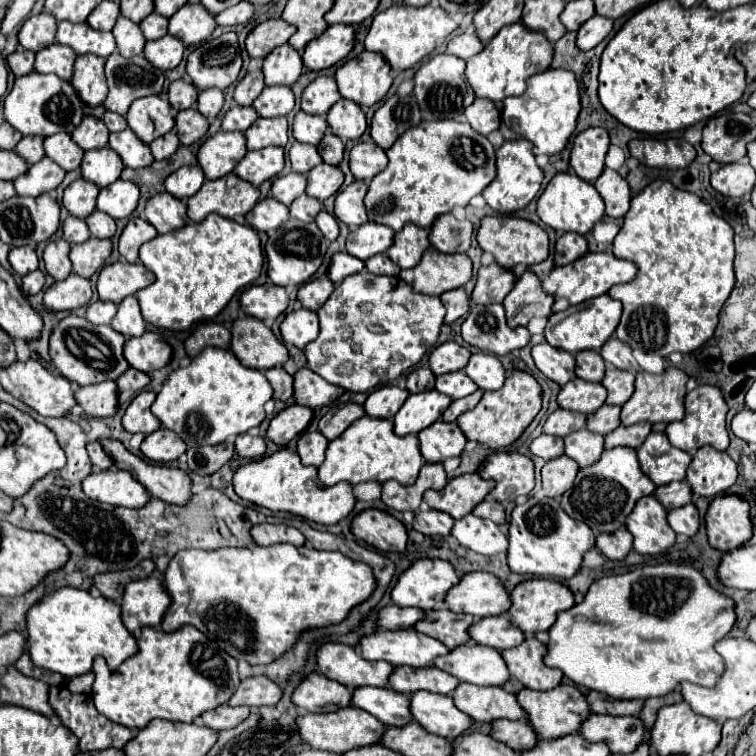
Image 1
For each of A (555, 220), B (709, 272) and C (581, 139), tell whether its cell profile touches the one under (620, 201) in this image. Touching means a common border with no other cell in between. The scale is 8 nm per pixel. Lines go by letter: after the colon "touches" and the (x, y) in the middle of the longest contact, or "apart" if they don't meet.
A: touches (601, 197)
B: touches (627, 210)
C: touches (599, 175)

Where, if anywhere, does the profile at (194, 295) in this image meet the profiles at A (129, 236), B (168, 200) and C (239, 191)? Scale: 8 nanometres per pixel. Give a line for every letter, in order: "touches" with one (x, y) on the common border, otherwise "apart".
A: touches (145, 243)
B: touches (174, 228)
C: touches (213, 212)

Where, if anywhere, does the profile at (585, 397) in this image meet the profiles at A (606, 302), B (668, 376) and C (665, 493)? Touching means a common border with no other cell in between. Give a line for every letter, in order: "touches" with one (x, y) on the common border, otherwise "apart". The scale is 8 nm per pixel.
A: apart
B: apart
C: apart

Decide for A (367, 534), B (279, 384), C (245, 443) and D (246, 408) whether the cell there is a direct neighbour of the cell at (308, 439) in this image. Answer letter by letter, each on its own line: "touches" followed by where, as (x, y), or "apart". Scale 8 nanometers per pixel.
A: apart
B: apart
C: apart
D: apart

